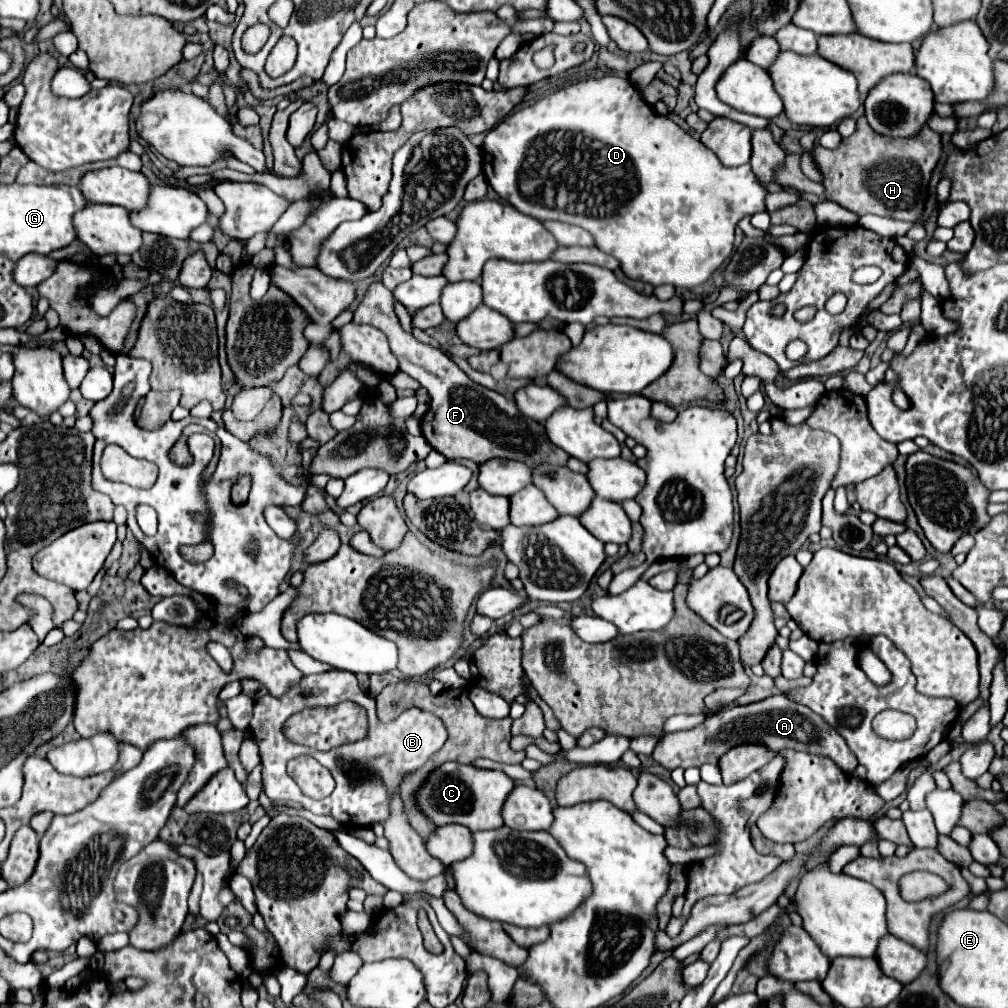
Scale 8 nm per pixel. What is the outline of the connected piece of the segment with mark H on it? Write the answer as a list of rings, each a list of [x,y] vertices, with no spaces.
[[[861,116],[857,120],[857,130],[849,136],[843,138],[841,146],[835,150],[827,150],[823,146],[813,148],[813,162],[823,174],[823,186],[825,186],[825,198],[831,202],[841,204],[843,208],[857,212],[859,216],[863,214],[877,214],[877,216],[889,216],[899,214],[899,220],[905,222],[915,222],[923,214],[923,206],[927,200],[927,184],[931,178],[931,172],[935,164],[941,158],[941,134],[933,132],[929,126],[923,126],[917,136],[909,138],[891,138],[891,136],[881,136],[877,134]]]

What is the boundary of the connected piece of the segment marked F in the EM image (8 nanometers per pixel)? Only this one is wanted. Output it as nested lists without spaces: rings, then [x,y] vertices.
[[[373,282],[355,308],[353,322],[379,328],[389,338],[389,346],[399,362],[399,370],[427,388],[431,396],[431,408],[421,420],[421,432],[433,450],[441,452],[447,460],[467,458],[477,464],[483,464],[491,458],[509,458],[525,462],[527,466],[539,462],[565,466],[569,458],[567,452],[547,440],[545,428],[541,424],[521,416],[513,400],[481,384],[475,384],[447,354],[433,346],[421,344],[411,334],[407,334],[399,324],[393,304],[393,292],[387,290],[381,282]]]

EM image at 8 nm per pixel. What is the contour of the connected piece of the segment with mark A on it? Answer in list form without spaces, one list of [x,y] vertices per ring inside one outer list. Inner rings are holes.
[[[785,694],[769,696],[761,702],[753,702],[745,706],[729,706],[727,710],[707,716],[703,724],[691,730],[661,736],[655,746],[653,758],[667,770],[675,770],[677,766],[701,768],[703,764],[719,764],[719,758],[725,752],[741,744],[761,744],[773,752],[779,752],[781,748],[793,748],[809,754],[829,756],[847,774],[851,774],[859,764],[853,752],[849,752],[841,734],[837,734],[819,714],[815,714],[807,706],[791,702]]]

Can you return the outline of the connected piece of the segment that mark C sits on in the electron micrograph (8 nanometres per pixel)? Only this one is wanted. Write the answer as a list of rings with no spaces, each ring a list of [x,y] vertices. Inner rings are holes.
[[[445,762],[429,772],[429,776],[423,780],[421,788],[415,792],[415,804],[435,826],[461,824],[471,832],[491,830],[503,826],[501,804],[513,788],[515,782],[501,770],[481,770],[471,764]]]

